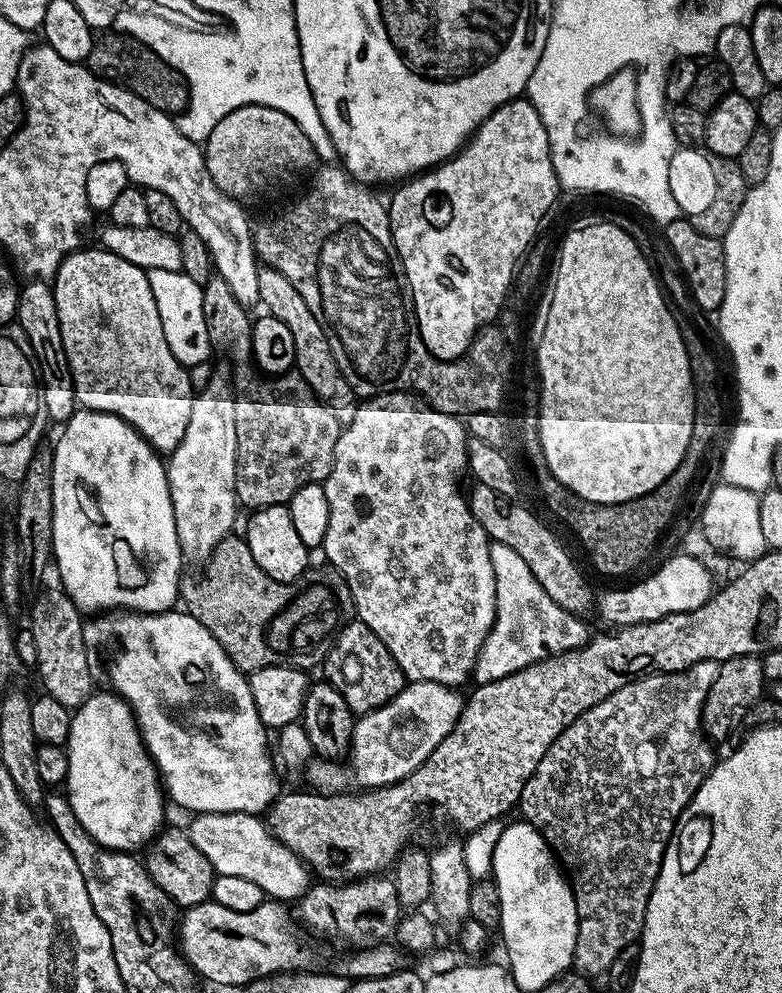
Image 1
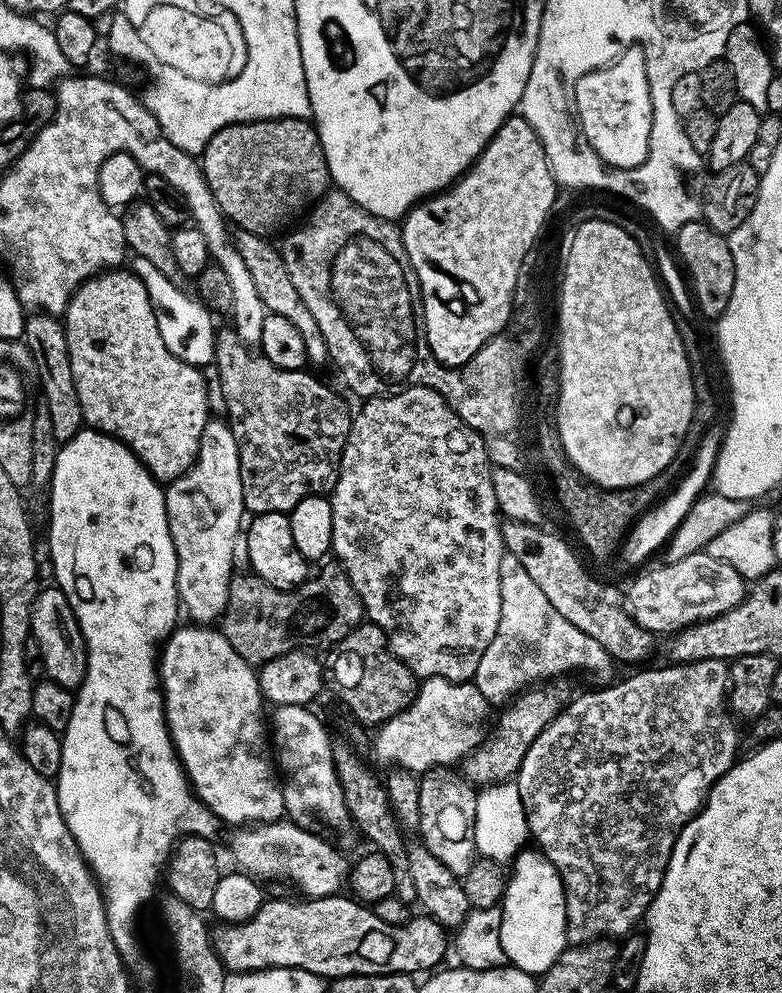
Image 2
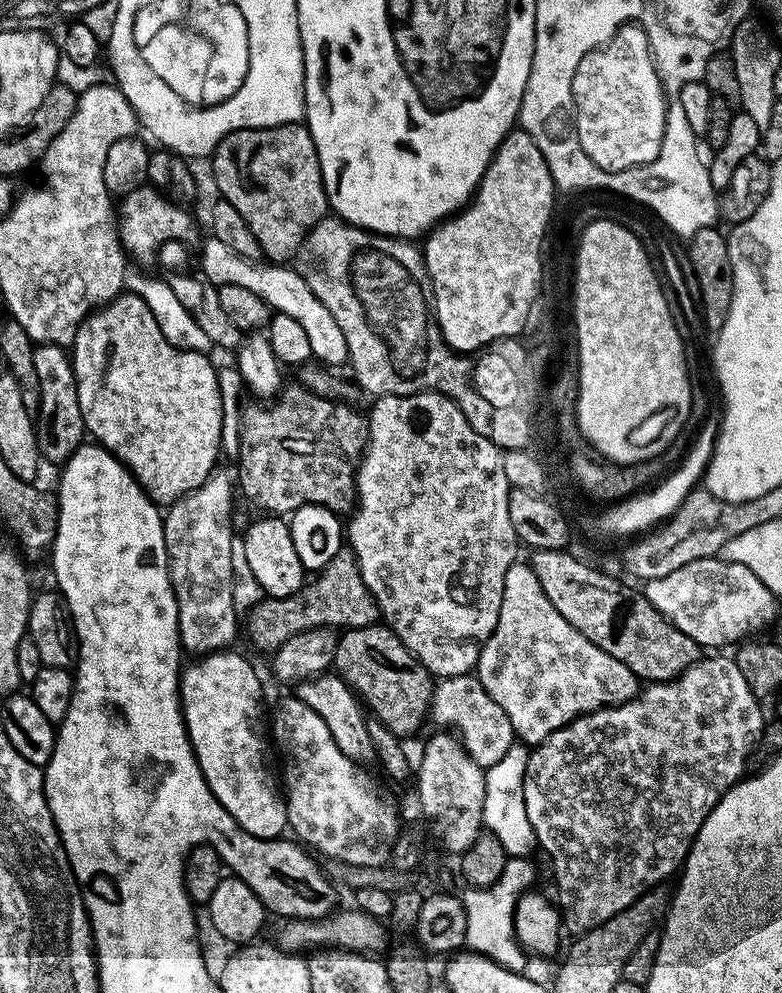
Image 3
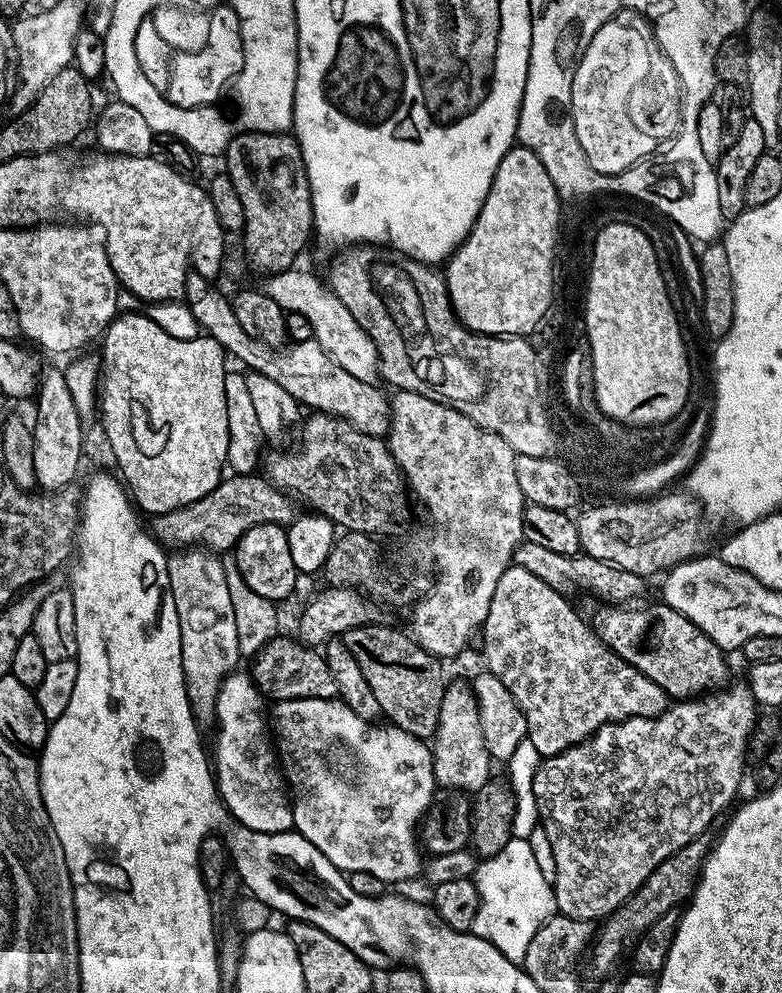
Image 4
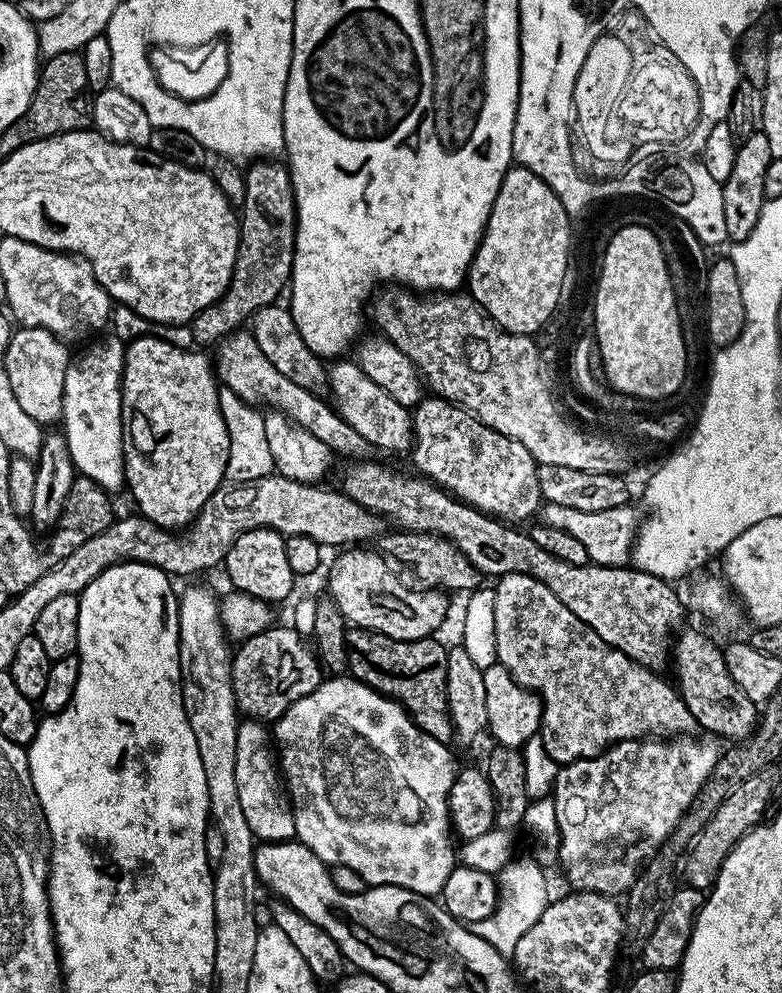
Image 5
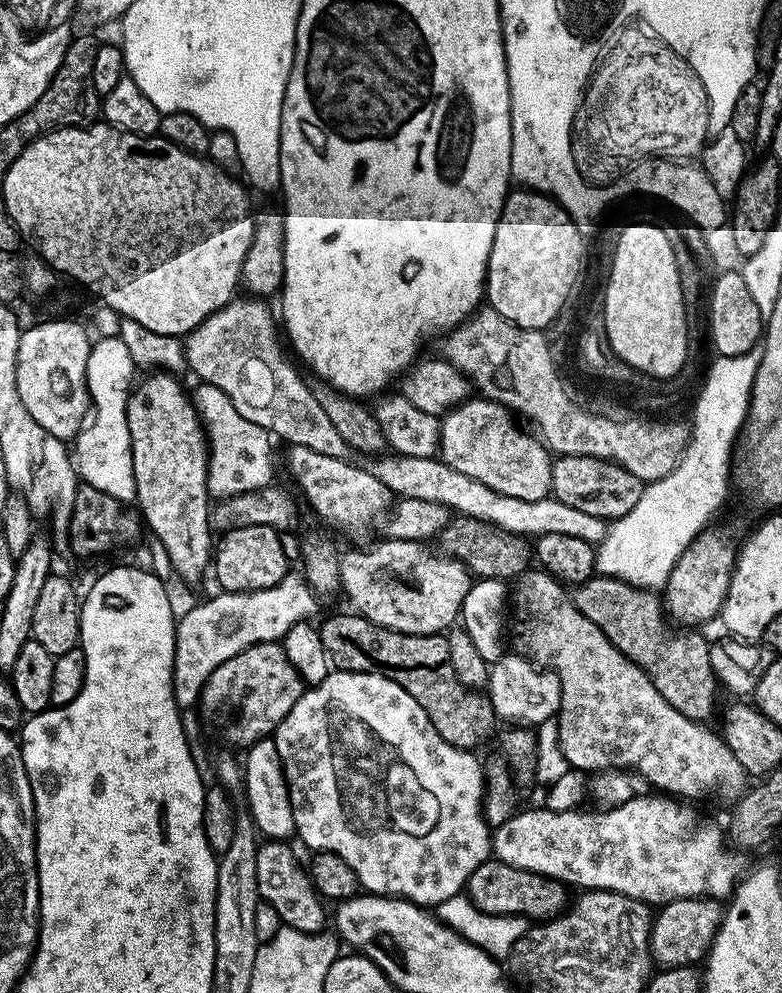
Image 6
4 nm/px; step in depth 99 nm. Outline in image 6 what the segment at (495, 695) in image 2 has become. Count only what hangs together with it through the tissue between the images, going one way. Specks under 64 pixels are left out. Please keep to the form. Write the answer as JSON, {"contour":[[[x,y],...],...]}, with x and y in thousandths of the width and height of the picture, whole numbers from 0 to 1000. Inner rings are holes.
{"contour":[[[676,574],[662,581],[657,591],[652,596],[652,638],[655,634],[655,640],[660,644],[661,651],[665,652],[661,653],[664,660],[673,661],[687,670],[710,677],[712,683],[716,685],[719,703],[716,704],[716,715],[714,724],[711,725],[714,743],[716,744],[717,757],[723,760],[724,767],[733,774],[742,774],[751,779],[771,777],[779,773],[812,775],[817,780],[824,782],[830,791],[836,790],[841,793],[838,795],[845,796],[852,800],[858,799],[864,804],[880,804],[875,802],[922,802],[926,806],[940,808],[951,801],[954,795],[958,793],[959,782],[953,777],[949,767],[944,767],[944,763],[939,763],[934,751],[928,751],[925,740],[916,738],[914,741],[905,734],[907,730],[904,728],[884,725],[882,723],[877,723],[877,719],[870,719],[867,715],[862,715],[862,711],[857,711],[857,707],[852,707],[852,703],[847,703],[847,699],[841,699],[836,687],[831,687],[827,679],[815,669],[806,667],[806,663],[797,661],[783,650],[780,642],[775,642],[775,638],[770,638],[770,634],[765,634],[765,630],[760,630],[760,626],[754,626],[754,622],[749,622],[749,618],[744,618],[744,614],[739,614],[734,610],[734,606],[730,599],[724,595],[723,589],[694,574]]]}

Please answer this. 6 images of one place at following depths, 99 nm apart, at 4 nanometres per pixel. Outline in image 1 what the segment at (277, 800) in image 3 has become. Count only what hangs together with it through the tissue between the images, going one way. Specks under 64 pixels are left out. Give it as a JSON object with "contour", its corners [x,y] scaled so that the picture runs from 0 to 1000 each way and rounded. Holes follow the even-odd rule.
{"contour":[[[239,614],[123,618],[107,629],[110,667],[124,690],[137,691],[169,713],[189,760],[199,768],[212,802],[240,820],[257,818],[341,819],[361,797],[343,762],[343,741],[325,711],[317,681],[299,671],[279,642]]]}

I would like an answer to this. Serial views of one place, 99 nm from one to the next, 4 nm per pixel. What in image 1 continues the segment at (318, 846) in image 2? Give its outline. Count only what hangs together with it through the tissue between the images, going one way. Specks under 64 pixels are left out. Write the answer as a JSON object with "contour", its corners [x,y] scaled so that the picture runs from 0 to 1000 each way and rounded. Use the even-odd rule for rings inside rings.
{"contour":[[[257,818],[244,823],[240,843],[263,860],[277,882],[315,884],[325,888],[339,903],[359,908],[379,908],[396,893],[396,875],[354,844],[331,821],[320,818]]]}

